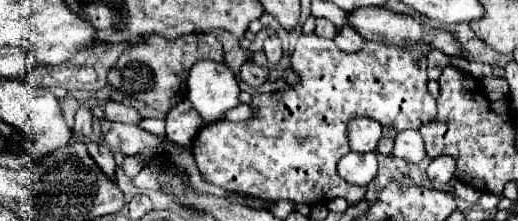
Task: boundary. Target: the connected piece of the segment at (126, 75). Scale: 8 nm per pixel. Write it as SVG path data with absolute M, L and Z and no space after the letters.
M189 34L189 38L175 38L173 42L165 38L137 38L125 54L121 54L117 66L109 72L107 82L123 90L131 100L143 102L161 114L167 114L177 102L185 100L187 96L187 72L197 60L217 60L223 62L225 58L221 42L211 34L211 40L203 38L203 34Z

